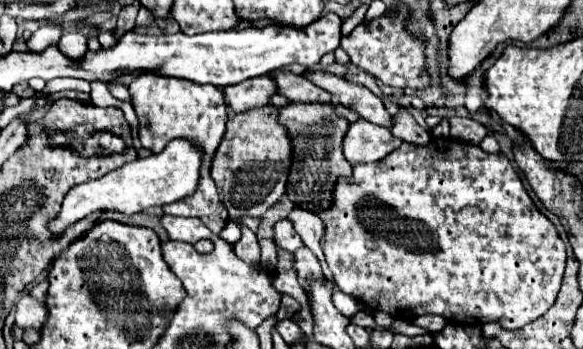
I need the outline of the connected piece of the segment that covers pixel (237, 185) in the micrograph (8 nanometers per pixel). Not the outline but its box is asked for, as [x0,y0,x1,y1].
[211,105,293,265]

